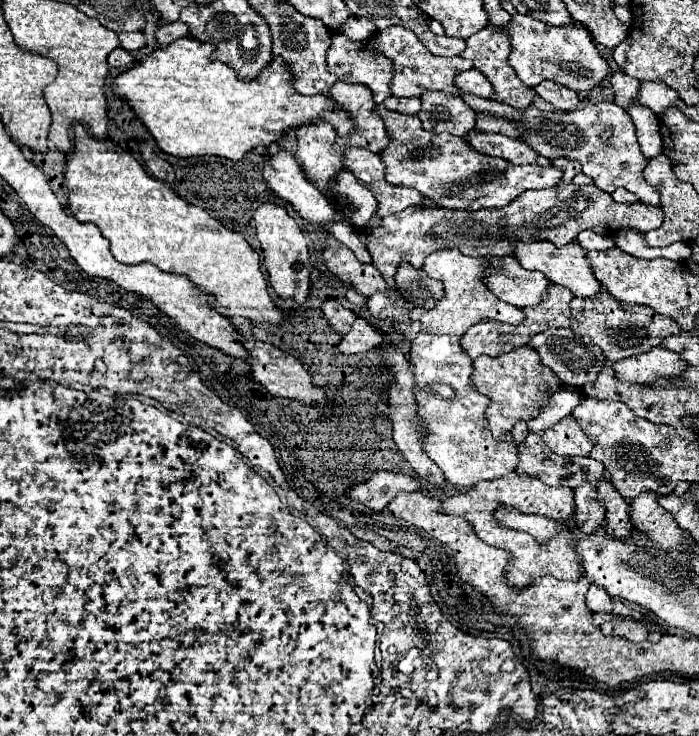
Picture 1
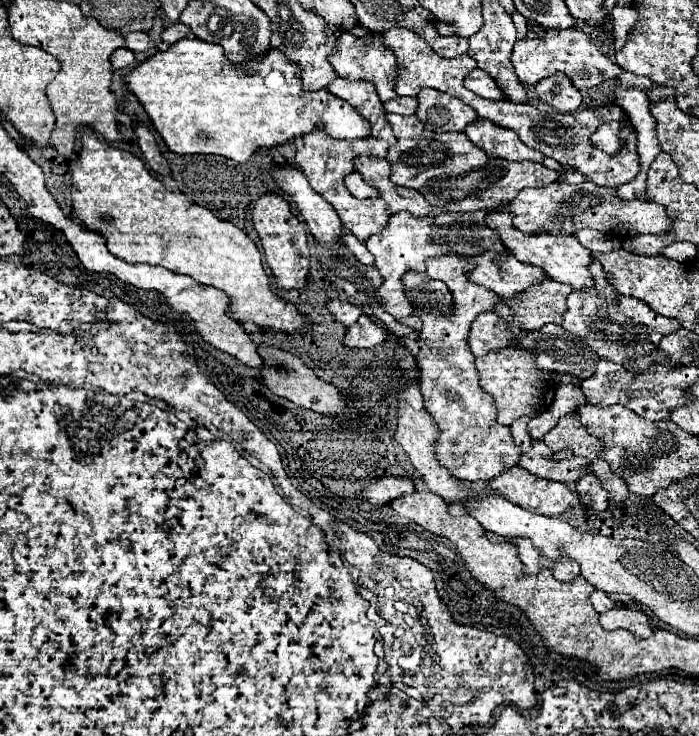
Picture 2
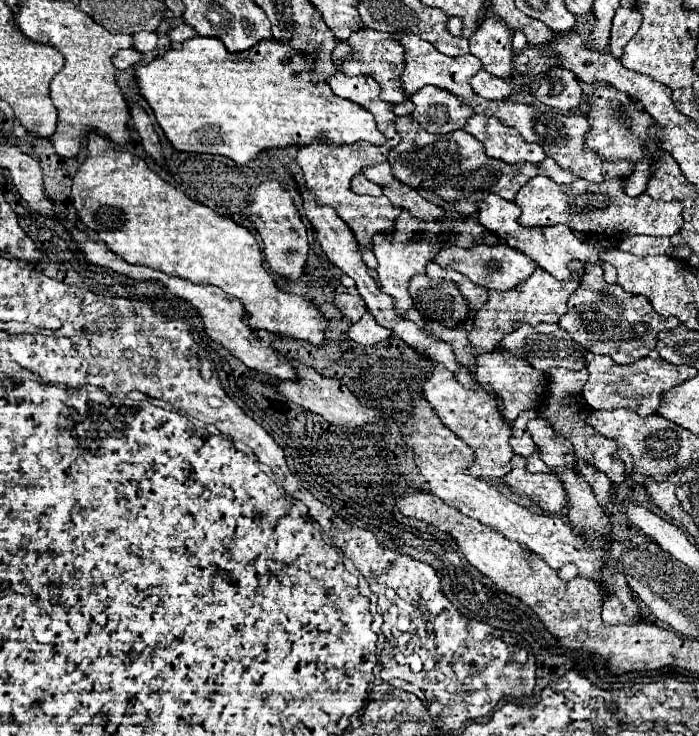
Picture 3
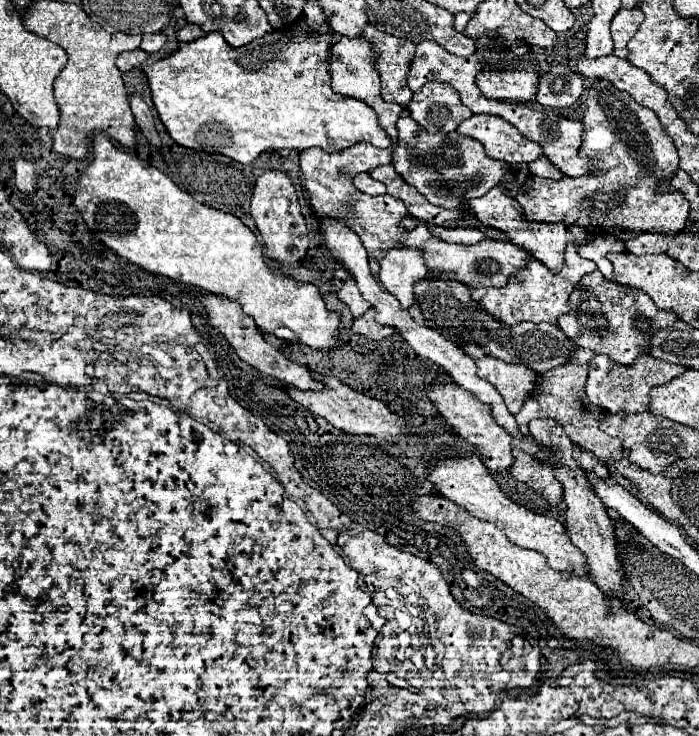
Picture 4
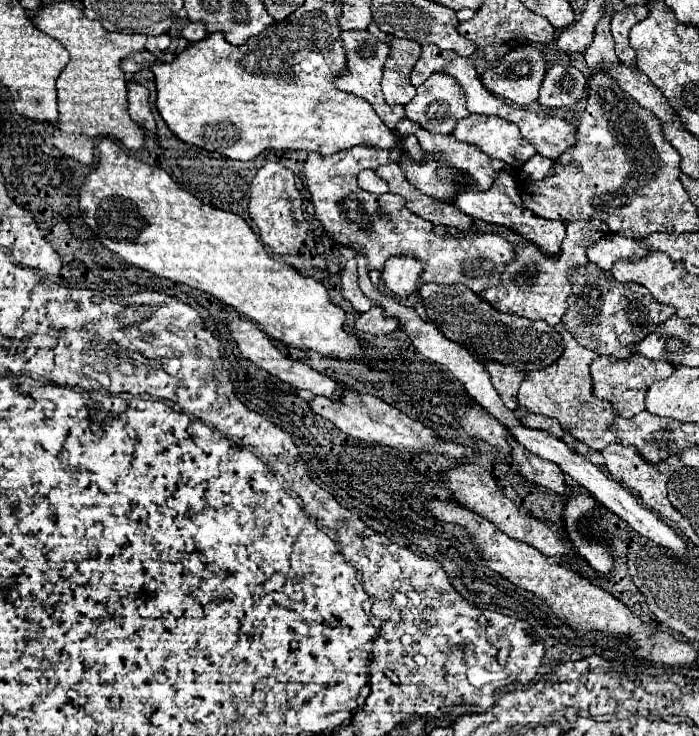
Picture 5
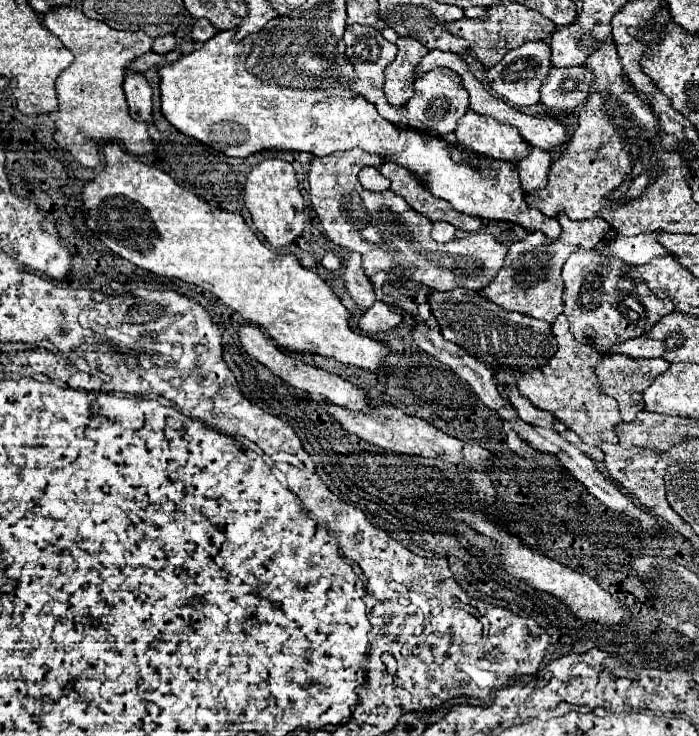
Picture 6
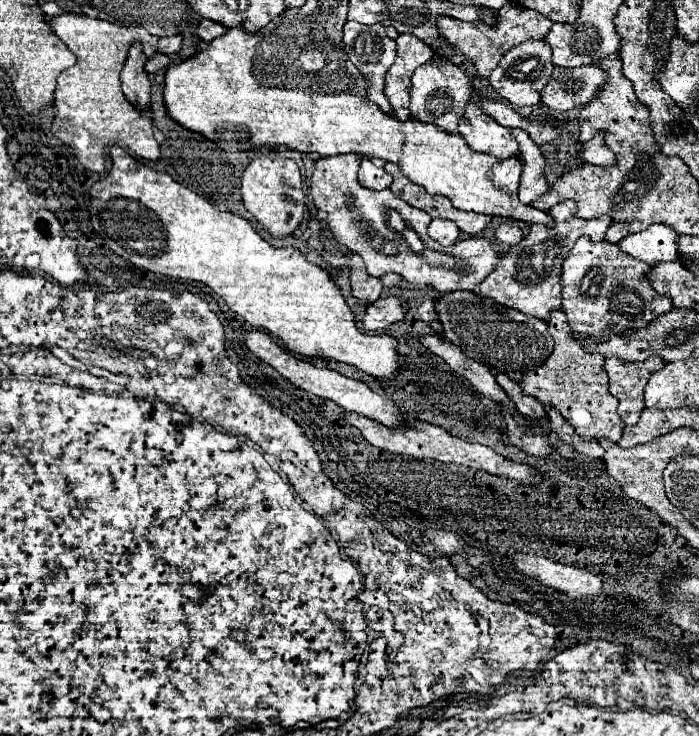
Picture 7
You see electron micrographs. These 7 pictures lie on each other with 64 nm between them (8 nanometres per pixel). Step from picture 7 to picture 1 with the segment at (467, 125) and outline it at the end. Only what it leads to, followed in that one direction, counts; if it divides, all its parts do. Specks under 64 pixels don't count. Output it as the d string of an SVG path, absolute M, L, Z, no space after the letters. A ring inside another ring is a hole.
M470 132L472 148L476 152L488 154L488 156L500 156L512 164L534 164L538 154L528 148L528 144L502 136L502 134L486 134L486 132Z

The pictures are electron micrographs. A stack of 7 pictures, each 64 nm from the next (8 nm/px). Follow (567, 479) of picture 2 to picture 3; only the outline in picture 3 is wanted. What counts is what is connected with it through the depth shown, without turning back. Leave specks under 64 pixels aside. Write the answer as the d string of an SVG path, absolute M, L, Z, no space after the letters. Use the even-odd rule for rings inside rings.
M536 448L536 452L532 456L526 458L526 468L530 472L546 472L546 474L554 474L552 468L548 468L544 462L540 462L540 450Z

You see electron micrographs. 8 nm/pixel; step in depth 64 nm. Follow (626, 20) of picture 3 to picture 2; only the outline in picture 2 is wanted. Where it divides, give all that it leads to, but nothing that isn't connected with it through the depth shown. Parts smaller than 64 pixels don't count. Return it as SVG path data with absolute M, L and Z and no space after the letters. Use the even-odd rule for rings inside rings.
M616 6L612 10L612 30L614 30L614 50L620 50L626 40L628 34L632 32L632 28L638 22L638 14L634 8L620 8Z

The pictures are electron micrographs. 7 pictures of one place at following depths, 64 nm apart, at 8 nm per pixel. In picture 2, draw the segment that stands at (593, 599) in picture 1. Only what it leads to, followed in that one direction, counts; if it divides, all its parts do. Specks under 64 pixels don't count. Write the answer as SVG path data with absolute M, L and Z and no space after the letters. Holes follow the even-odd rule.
M594 590L592 592L592 596L590 596L590 600L592 600L592 606L596 608L596 612L606 612L606 610L610 610L612 606L614 606L614 602L608 598L608 594L606 592L602 592L602 590Z

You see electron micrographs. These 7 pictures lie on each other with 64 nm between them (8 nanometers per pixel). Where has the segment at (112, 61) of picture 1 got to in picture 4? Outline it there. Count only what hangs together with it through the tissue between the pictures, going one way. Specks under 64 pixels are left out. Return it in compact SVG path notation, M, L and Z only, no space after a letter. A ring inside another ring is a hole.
M140 49L125 51L118 56L116 66L120 68L120 72L128 72L143 64L148 58L149 54Z

